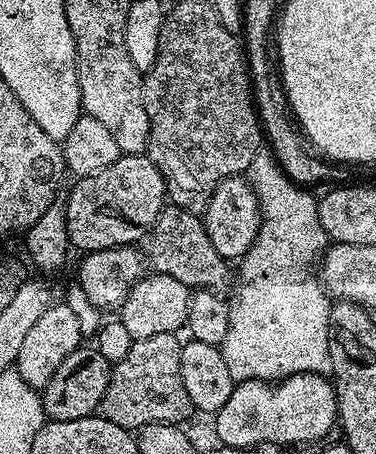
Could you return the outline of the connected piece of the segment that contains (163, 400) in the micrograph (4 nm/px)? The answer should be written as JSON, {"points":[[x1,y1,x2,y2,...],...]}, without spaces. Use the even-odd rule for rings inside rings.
{"points":[[173,333,149,335,132,340,127,353,111,367,111,378,103,396,101,415,117,427,138,431,144,425,162,423,179,425,183,423,193,406,185,383,181,383,180,338]]}

